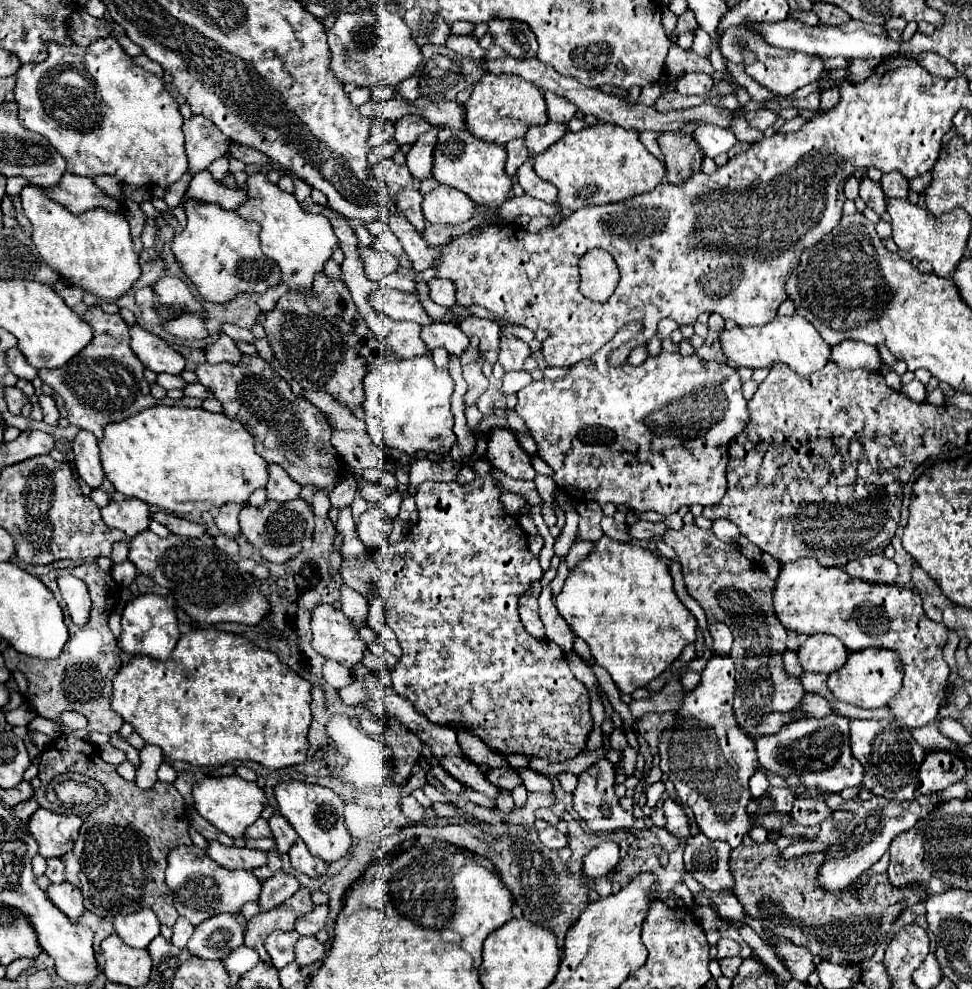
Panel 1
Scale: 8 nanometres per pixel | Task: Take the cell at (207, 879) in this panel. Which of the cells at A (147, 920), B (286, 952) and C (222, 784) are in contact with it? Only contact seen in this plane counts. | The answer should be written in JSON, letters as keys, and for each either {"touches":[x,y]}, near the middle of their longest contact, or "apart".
{"A":"apart","B":"apart","C":"apart"}

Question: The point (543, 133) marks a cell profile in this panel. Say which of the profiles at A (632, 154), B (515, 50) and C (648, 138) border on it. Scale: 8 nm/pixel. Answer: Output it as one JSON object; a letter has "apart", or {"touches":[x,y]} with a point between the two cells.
{"A":{"touches":[551,145]},"B":"apart","C":"apart"}

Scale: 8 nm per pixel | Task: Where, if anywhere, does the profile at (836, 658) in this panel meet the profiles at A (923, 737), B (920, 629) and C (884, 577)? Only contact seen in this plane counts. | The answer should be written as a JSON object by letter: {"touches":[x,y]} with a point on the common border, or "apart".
{"A":"apart","B":{"touches":[835,636]},"C":"apart"}

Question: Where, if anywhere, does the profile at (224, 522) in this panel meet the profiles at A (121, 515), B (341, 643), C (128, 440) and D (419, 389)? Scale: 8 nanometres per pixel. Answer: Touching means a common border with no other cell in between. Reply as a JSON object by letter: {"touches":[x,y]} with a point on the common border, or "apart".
{"A":"apart","B":"apart","C":{"touches":[231,503]},"D":"apart"}

